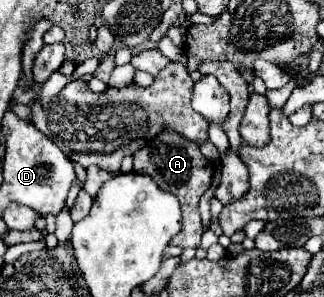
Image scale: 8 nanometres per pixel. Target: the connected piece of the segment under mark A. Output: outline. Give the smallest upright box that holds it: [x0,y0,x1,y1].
[134,130,214,248]

